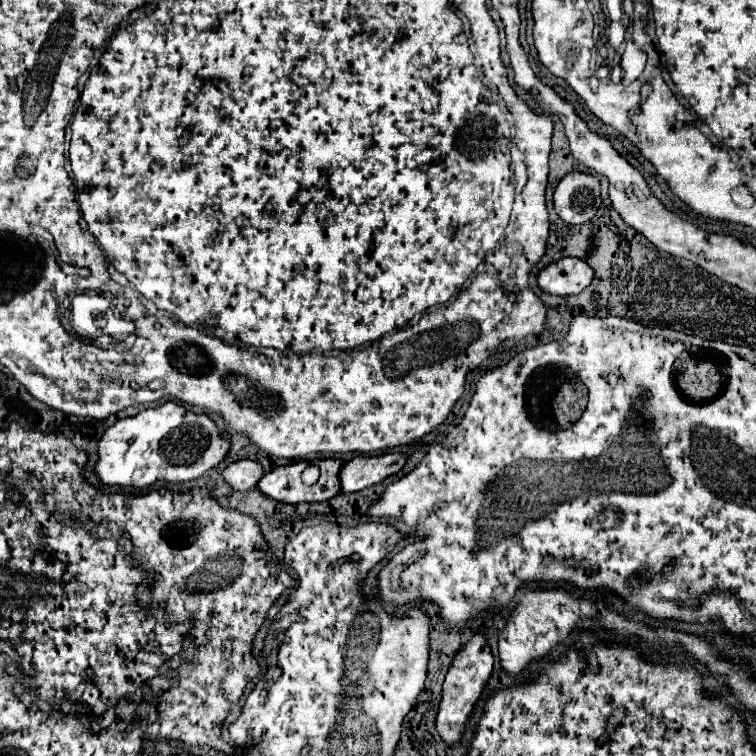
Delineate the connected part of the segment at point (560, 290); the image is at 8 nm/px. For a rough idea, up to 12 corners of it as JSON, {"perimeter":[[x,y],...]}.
{"perimeter":[[574,257],[550,263],[538,283],[552,295],[574,295],[594,279]]}

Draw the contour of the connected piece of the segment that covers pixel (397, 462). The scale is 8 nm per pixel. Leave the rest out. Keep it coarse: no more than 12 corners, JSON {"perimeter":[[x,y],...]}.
{"perimeter":[[404,453],[358,455],[340,471],[342,491],[362,491],[406,465]]}

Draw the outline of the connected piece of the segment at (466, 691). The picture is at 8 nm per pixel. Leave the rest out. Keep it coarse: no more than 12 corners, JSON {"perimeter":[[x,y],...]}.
{"perimeter":[[474,633],[444,681],[438,733],[448,745],[492,673],[486,635]]}

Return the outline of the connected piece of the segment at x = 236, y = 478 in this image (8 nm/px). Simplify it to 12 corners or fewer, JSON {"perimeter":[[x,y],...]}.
{"perimeter":[[250,459],[230,463],[224,477],[234,491],[250,491],[264,475]]}

